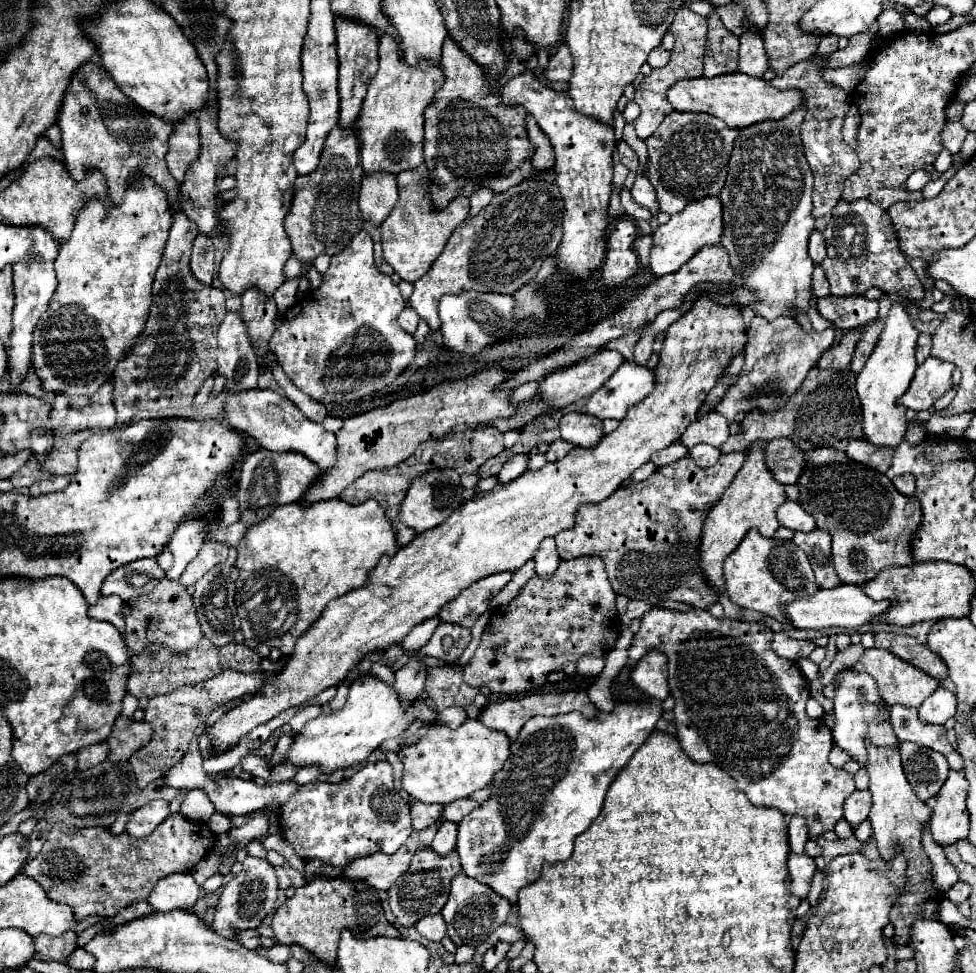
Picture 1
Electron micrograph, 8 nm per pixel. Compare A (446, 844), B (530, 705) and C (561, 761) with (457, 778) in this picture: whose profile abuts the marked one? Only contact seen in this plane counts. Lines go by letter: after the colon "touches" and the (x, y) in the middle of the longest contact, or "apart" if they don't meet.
A: apart
B: touches (494, 728)
C: touches (504, 763)

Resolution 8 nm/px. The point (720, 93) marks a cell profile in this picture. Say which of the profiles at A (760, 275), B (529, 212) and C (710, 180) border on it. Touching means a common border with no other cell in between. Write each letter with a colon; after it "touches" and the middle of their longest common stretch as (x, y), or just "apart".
A: touches (773, 119)
B: apart
C: touches (709, 114)

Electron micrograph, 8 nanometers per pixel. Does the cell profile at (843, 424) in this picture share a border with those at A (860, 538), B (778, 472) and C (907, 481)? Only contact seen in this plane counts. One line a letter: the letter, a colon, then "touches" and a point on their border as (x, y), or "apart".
A: touches (827, 446)
B: touches (790, 440)
C: apart

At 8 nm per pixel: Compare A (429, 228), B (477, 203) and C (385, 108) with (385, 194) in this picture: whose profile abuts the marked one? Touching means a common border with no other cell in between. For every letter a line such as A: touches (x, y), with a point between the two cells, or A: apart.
A: touches (394, 203)
B: apart
C: touches (379, 172)

